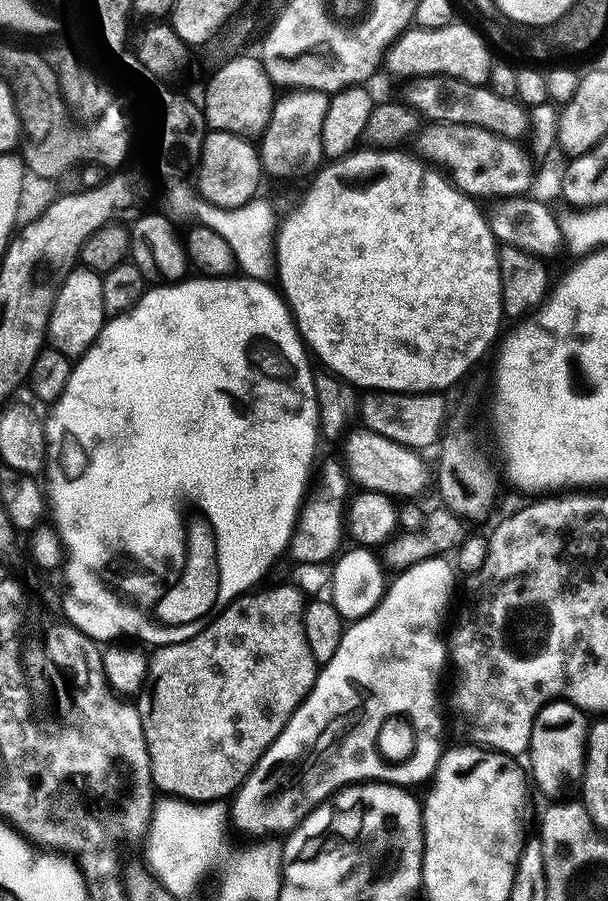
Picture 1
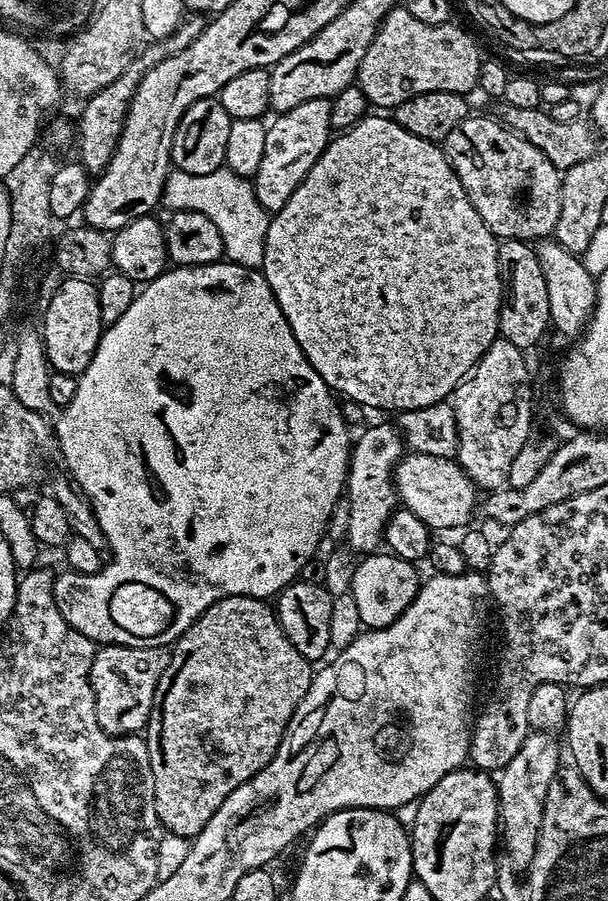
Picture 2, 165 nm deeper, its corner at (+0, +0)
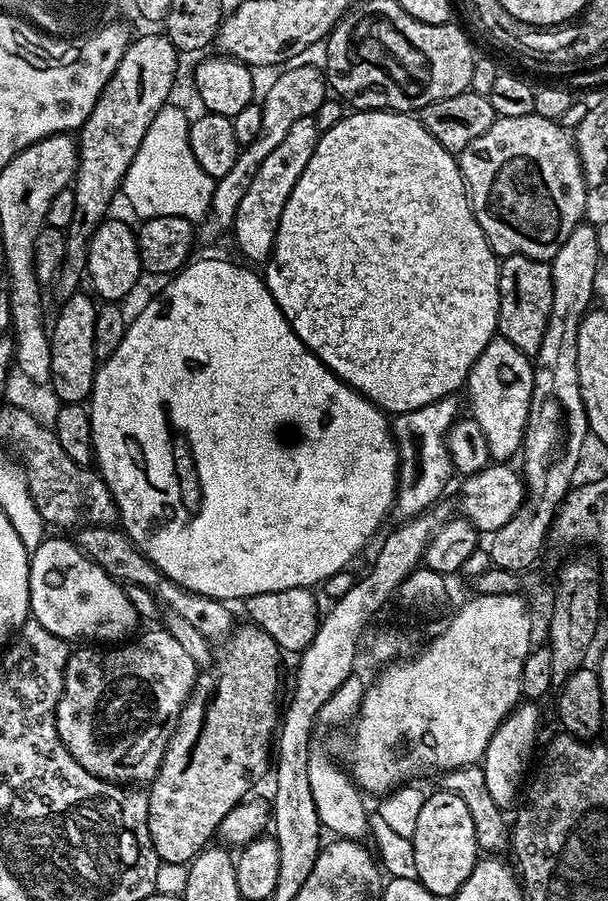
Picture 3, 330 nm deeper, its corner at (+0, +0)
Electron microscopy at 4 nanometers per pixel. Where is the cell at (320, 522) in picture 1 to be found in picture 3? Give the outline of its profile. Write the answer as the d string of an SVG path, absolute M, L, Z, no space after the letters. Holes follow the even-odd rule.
M455 395L444 396L440 400L430 402L418 410L409 412L397 412L391 417L390 431L392 439L396 441L396 459L398 471L396 473L396 502L394 505L395 515L400 515L401 521L411 520L413 516L423 516L441 499L440 496L448 488L448 483L454 477L454 469L451 456L447 450L447 434L453 424L458 420L462 412L462 404L456 401Z

